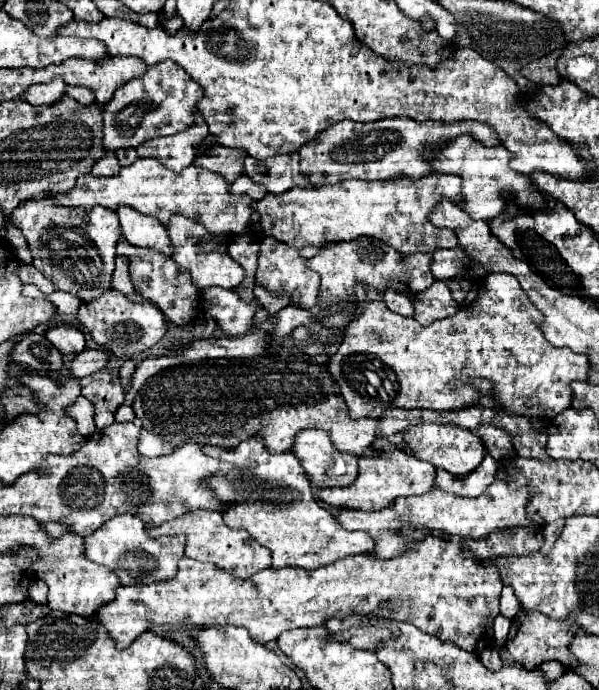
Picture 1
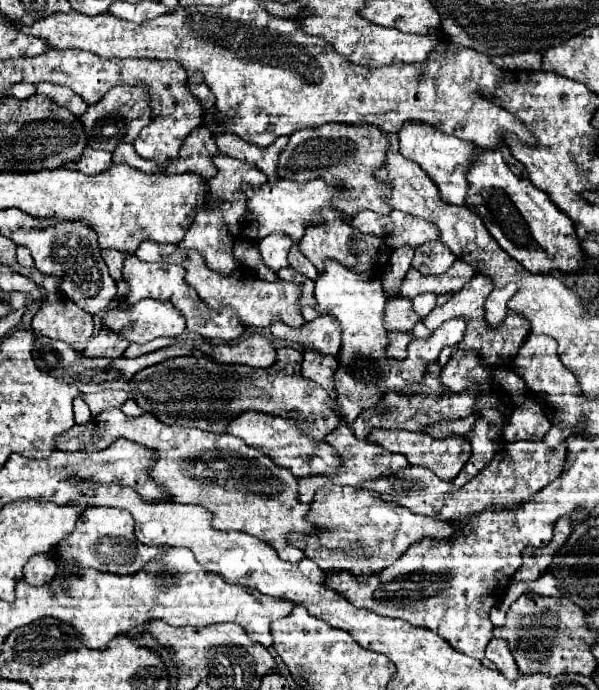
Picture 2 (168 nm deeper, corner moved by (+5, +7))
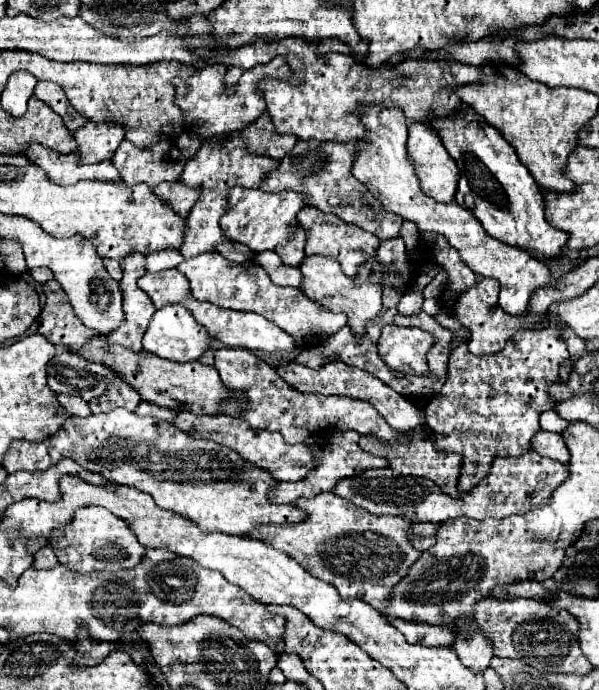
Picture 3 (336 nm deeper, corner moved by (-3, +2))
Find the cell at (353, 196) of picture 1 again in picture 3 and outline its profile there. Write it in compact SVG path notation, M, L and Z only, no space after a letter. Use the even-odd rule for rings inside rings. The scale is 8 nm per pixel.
M235 186L229 190L229 212L221 218L221 228L225 236L233 242L241 242L255 252L273 250L279 244L287 244L295 230L299 228L297 214L301 208L307 206L307 196L295 190L283 192L263 192L263 190L249 190Z

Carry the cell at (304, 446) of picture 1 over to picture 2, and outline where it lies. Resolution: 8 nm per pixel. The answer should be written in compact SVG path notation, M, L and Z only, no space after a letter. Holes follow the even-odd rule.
M245 411L241 413L231 425L225 429L225 433L235 435L243 439L249 447L261 449L269 459L275 461L275 465L289 469L295 477L307 477L307 475L325 475L325 473L337 473L341 467L341 459L337 457L335 449L327 445L325 441L313 441L307 435L303 435L297 429L297 423L291 419L281 419L275 415L259 413L259 411Z

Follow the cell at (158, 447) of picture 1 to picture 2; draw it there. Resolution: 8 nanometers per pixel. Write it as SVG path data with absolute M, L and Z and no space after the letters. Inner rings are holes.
M119 407L105 409L97 417L91 417L85 425L73 425L69 433L57 437L59 451L97 451L109 447L117 439L135 441L155 453L151 469L153 481L169 493L177 503L201 505L213 515L213 527L221 531L243 531L249 533L279 553L281 559L297 563L303 559L301 549L293 549L287 543L287 533L317 533L307 523L309 505L297 501L297 479L289 469L277 467L259 449L251 449L233 435L217 435L201 429L187 429L179 425L161 425L157 417L141 415L127 417Z

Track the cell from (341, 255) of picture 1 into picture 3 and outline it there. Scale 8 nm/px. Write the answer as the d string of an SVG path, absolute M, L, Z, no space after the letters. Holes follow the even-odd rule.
M305 206L301 210L301 214L297 216L297 220L301 222L301 228L305 228L305 234L307 234L305 256L315 256L315 254L331 256L341 264L341 268L347 276L355 276L359 272L359 266L365 264L369 258L373 258L379 248L377 236L373 236L353 224L347 224L347 222L339 220L337 216L327 216L325 212L317 210L315 206Z

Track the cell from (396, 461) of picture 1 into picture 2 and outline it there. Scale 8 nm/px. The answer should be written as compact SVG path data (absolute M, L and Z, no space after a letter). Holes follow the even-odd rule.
M345 421L337 429L333 429L333 433L329 433L325 437L325 441L329 445L333 445L333 449L337 449L337 455L341 457L341 469L337 473L333 473L333 475L313 475L313 477L301 477L301 479L297 479L297 483L299 483L299 497L297 499L301 503L311 503L315 491L319 487L323 487L323 485L351 485L351 487L361 487L361 483L365 483L367 479L377 479L381 475L391 475L397 469L409 465L405 457L401 457L397 453L389 453L381 445L357 439Z

